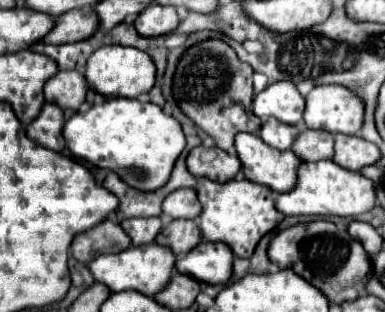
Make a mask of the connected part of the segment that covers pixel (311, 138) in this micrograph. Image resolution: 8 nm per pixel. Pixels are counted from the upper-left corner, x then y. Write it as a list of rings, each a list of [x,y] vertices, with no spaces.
[[[304,128],[292,150],[306,162],[318,162],[334,156],[334,134],[324,130],[308,130]]]

